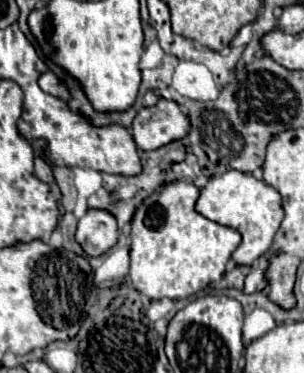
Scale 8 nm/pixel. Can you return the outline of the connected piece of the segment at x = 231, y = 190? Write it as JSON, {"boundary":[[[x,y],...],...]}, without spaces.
{"boundary":[[[226,171],[224,175],[214,175],[200,189],[196,211],[210,221],[236,229],[242,235],[242,243],[232,255],[236,265],[252,265],[260,255],[264,255],[270,249],[272,239],[284,217],[280,193],[264,181],[258,181],[252,175],[240,171]]]}

